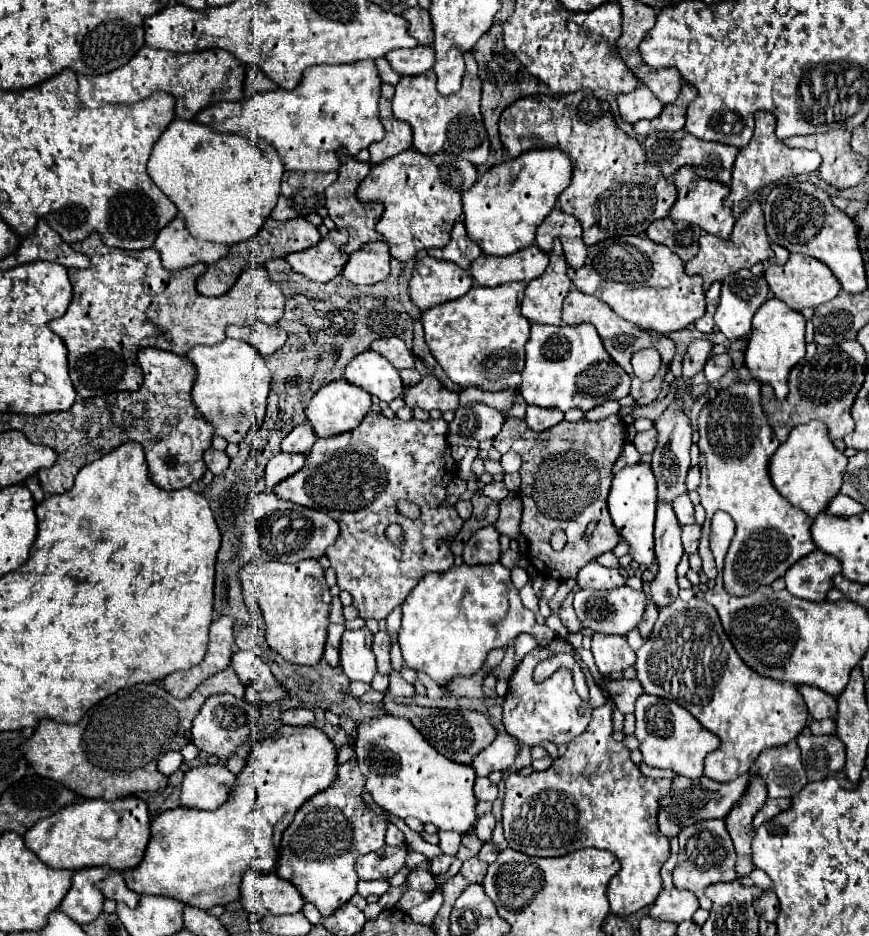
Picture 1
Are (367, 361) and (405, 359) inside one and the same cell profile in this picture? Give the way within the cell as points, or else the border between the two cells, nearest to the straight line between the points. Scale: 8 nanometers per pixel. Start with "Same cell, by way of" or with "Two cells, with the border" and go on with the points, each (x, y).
Two cells, with the border (370, 349), (386, 356), (387, 360), (399, 371)

